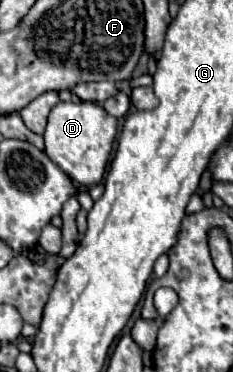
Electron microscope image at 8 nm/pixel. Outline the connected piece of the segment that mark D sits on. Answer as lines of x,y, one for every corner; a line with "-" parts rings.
59,102
49,114
49,122
43,134
45,152
77,184
93,186
103,180
115,134
117,134
117,120
111,114
107,114
101,106
95,106
91,102
81,104

